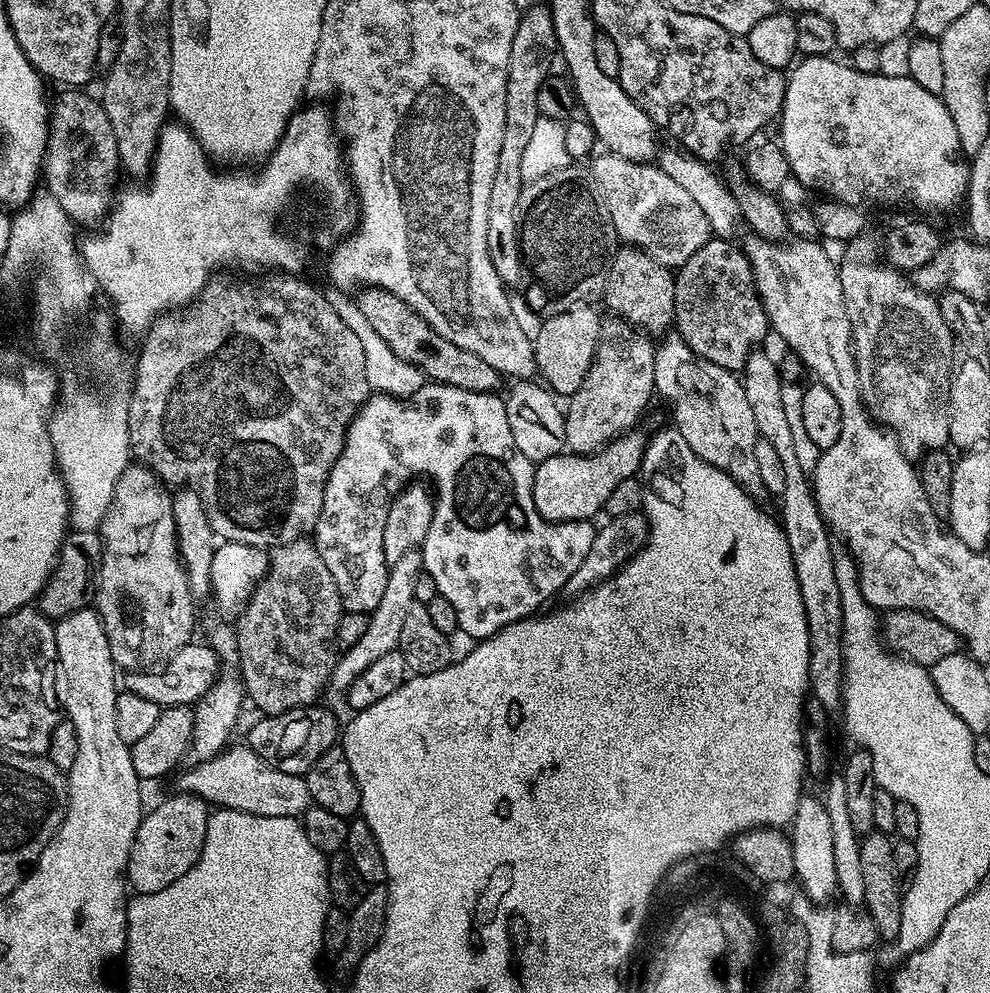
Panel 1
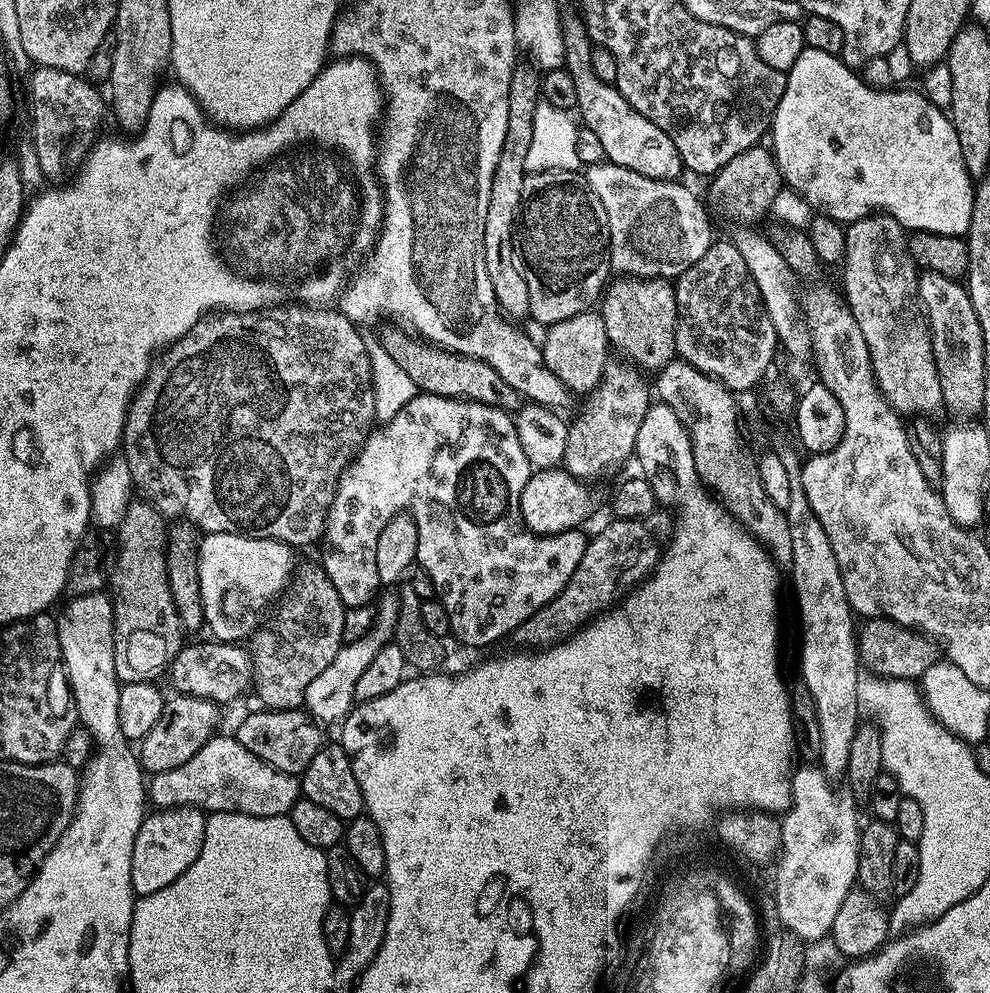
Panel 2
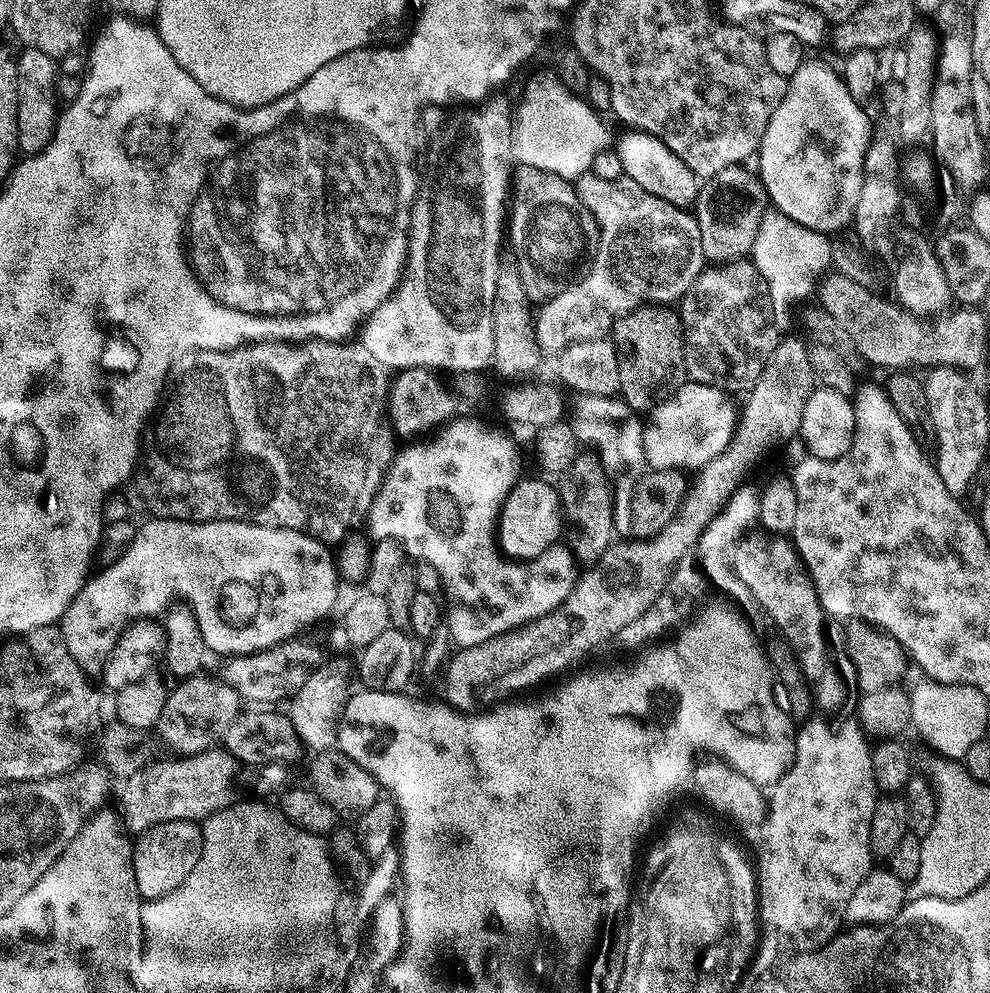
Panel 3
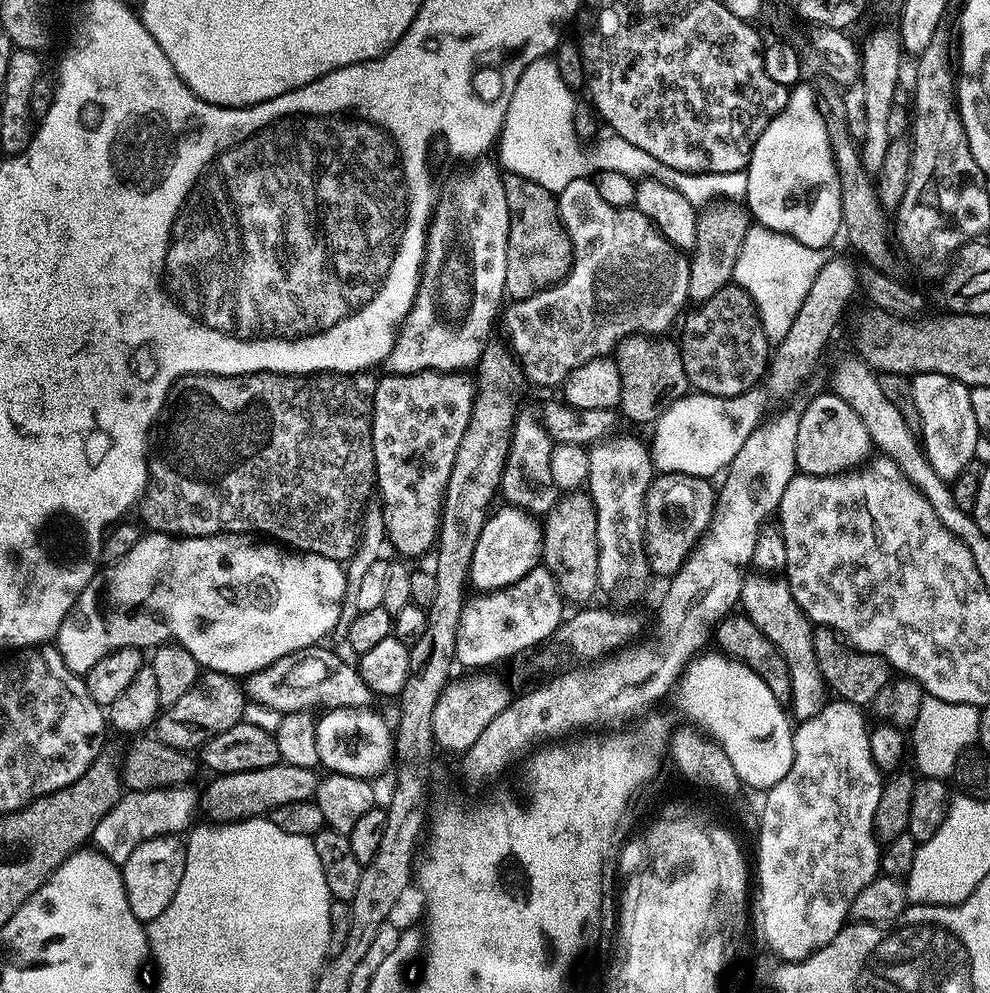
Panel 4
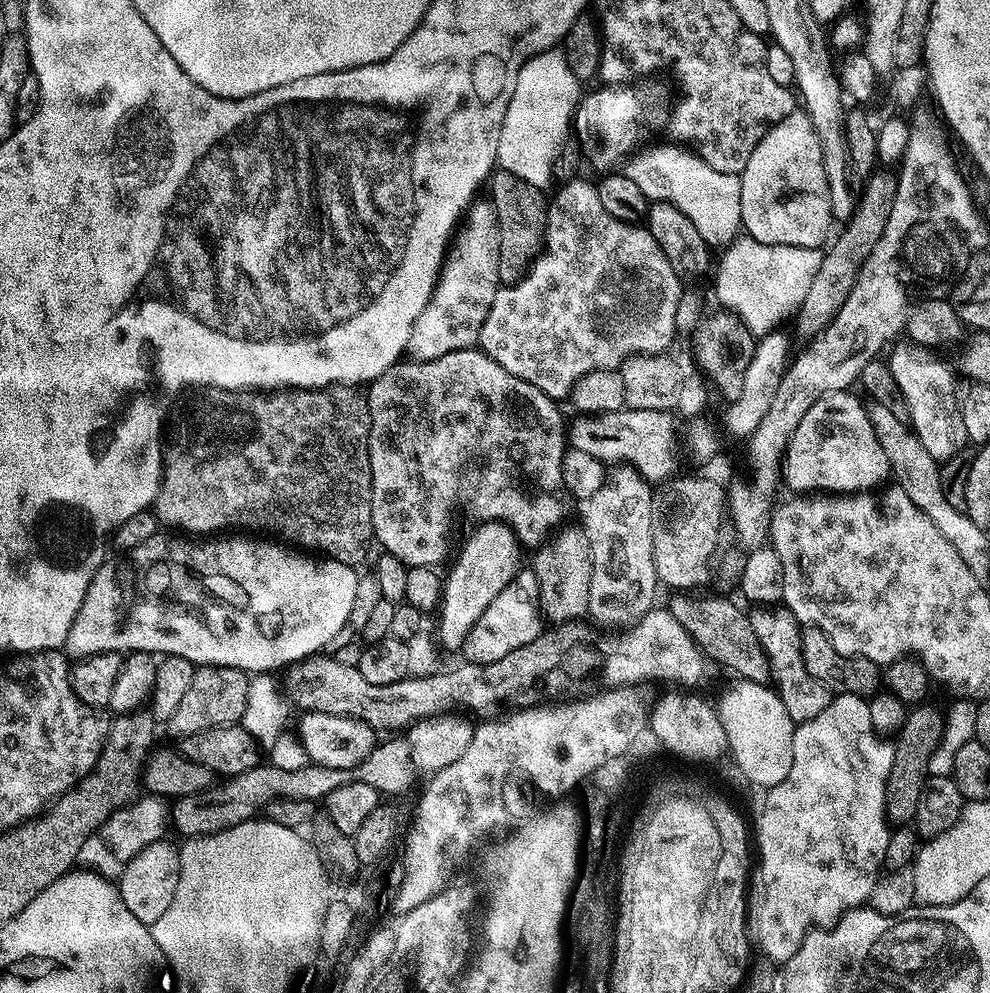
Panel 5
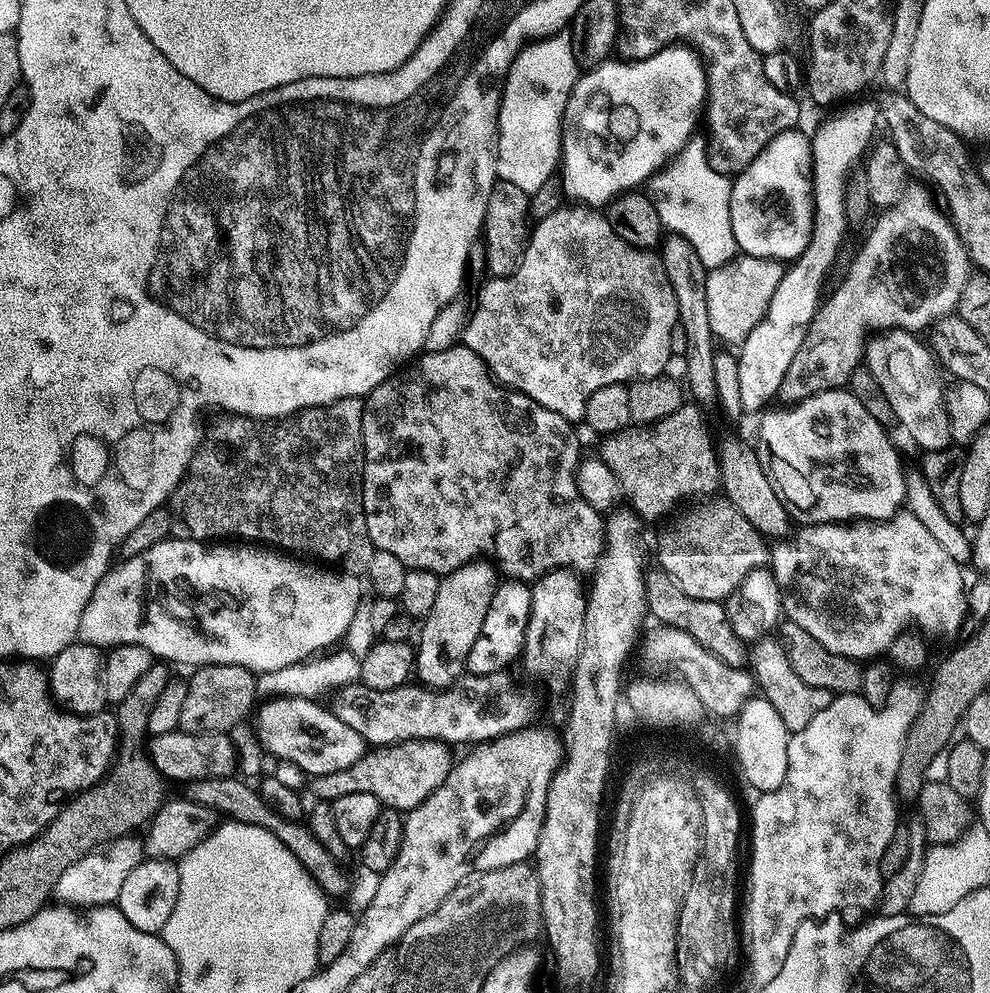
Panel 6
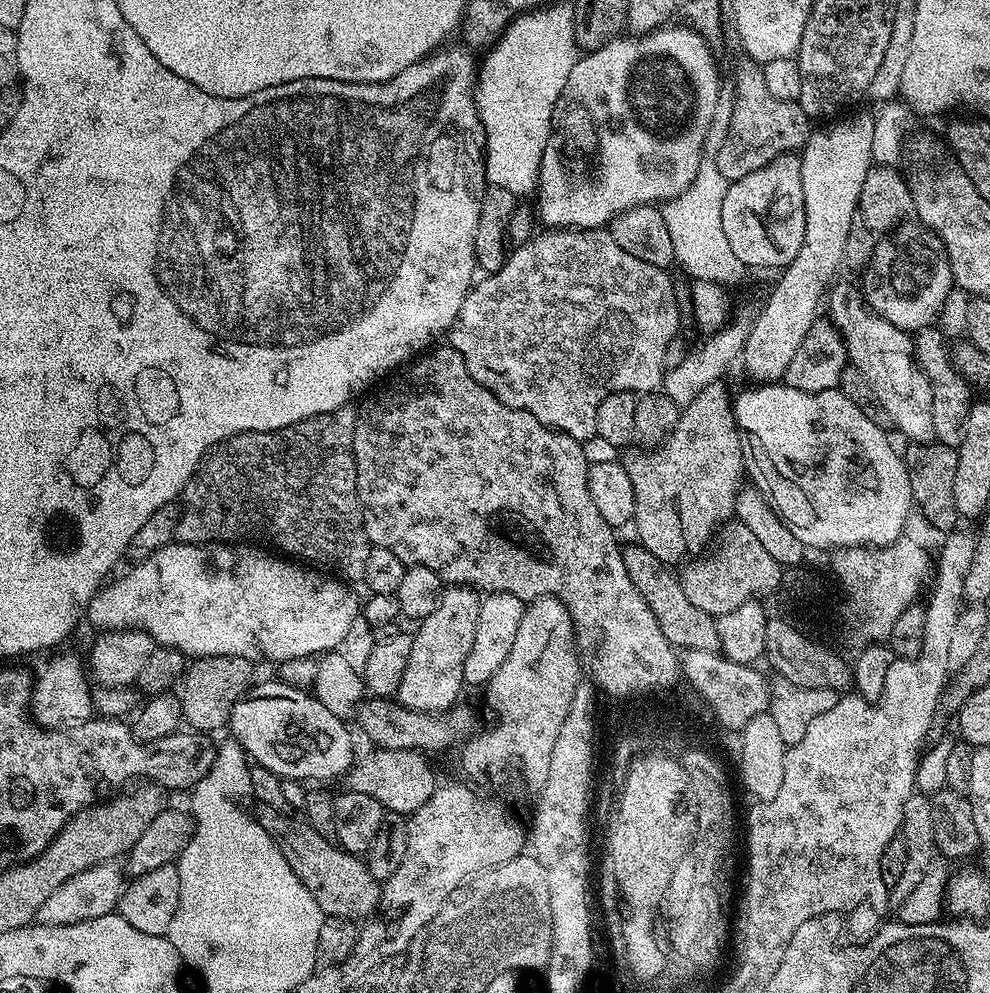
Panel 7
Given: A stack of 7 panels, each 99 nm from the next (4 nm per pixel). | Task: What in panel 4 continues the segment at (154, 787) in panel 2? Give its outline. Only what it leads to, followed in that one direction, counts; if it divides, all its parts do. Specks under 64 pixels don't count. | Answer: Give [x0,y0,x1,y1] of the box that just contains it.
[92,786,198,866]

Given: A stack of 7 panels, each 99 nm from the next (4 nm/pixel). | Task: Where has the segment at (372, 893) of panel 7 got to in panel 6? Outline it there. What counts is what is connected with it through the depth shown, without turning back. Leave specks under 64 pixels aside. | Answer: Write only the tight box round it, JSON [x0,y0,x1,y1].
[186,774,348,898]

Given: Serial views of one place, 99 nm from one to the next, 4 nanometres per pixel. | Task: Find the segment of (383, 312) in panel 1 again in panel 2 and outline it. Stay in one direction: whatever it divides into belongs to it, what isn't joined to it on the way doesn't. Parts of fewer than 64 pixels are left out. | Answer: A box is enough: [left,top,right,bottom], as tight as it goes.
[382,332,522,414]

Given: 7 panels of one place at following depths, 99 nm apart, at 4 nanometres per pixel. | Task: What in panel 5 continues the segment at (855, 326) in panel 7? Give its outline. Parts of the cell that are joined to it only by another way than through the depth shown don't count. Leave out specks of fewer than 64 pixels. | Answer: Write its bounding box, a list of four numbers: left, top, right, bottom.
[886,352,968,462]

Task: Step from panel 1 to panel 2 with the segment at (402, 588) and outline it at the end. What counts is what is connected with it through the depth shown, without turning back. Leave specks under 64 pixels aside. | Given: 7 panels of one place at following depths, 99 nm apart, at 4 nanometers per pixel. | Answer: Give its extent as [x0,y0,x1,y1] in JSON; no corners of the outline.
[303,593,400,725]

